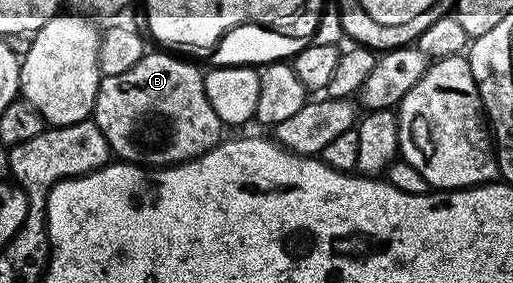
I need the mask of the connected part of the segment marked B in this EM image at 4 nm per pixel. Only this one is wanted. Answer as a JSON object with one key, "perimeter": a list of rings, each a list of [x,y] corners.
{"perimeter":[[[162,49],[154,50],[143,55],[142,59],[136,61],[136,65],[132,65],[132,69],[127,69],[125,73],[102,76],[92,116],[100,133],[104,133],[111,152],[119,160],[151,169],[173,167],[176,163],[198,159],[212,150],[224,135],[224,124],[220,121],[220,117],[216,117],[216,109],[208,105],[202,80],[203,72],[197,71],[192,64],[177,59],[174,56],[177,54],[167,53]]]}

